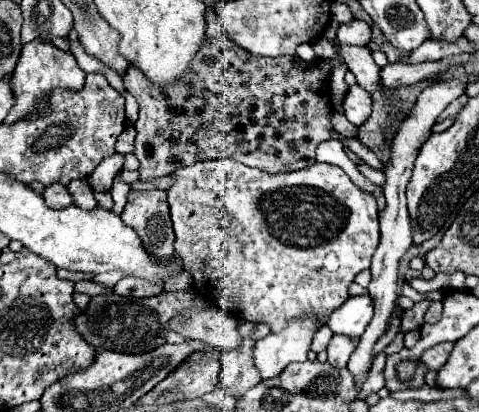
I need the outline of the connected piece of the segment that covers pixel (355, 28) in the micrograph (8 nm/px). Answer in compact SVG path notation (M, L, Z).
M352 19L350 23L344 23L338 29L338 43L340 45L368 45L370 37L372 37L370 25L360 19Z

